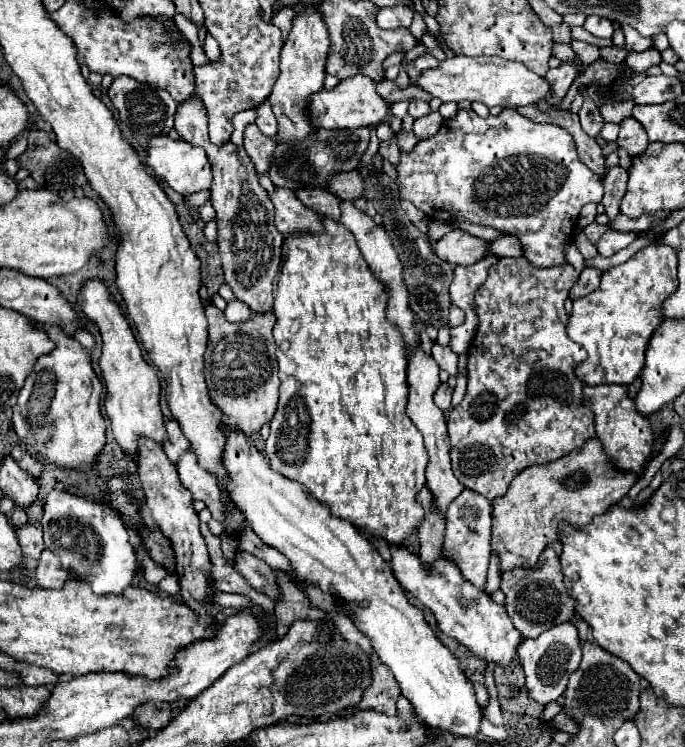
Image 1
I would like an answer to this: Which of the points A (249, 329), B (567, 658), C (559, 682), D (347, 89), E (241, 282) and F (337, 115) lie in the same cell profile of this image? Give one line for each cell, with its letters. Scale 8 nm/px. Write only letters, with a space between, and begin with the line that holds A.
A
B C
D F
E

